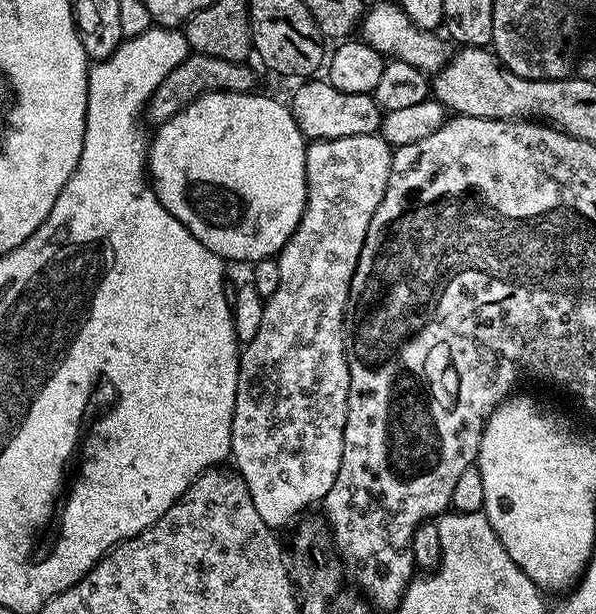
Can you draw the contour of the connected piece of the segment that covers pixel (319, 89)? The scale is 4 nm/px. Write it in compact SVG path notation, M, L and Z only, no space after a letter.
M305 80L293 94L291 109L293 119L301 133L309 140L323 138L346 138L360 134L375 134L381 129L383 112L377 107L377 102L372 94L352 94L339 92L327 80Z

